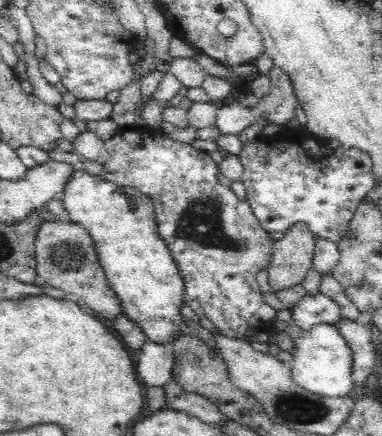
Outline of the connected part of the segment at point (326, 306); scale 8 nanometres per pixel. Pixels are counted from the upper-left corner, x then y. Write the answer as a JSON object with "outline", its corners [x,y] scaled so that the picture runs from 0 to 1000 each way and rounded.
{"outline":[[[796,672],[780,695],[759,711],[762,732],[796,759],[806,759],[827,741],[859,741],[869,745],[874,736],[890,732],[890,702],[864,681],[840,674]]]}

